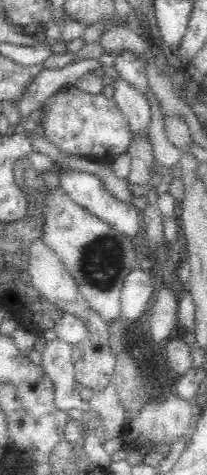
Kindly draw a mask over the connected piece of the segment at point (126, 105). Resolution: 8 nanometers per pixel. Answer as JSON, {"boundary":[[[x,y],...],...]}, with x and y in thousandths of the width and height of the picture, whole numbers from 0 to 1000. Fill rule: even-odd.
{"boundary":[[[580,156],[531,175],[551,185],[546,211],[618,251],[633,284],[715,276],[729,227],[696,192],[638,179]]]}

